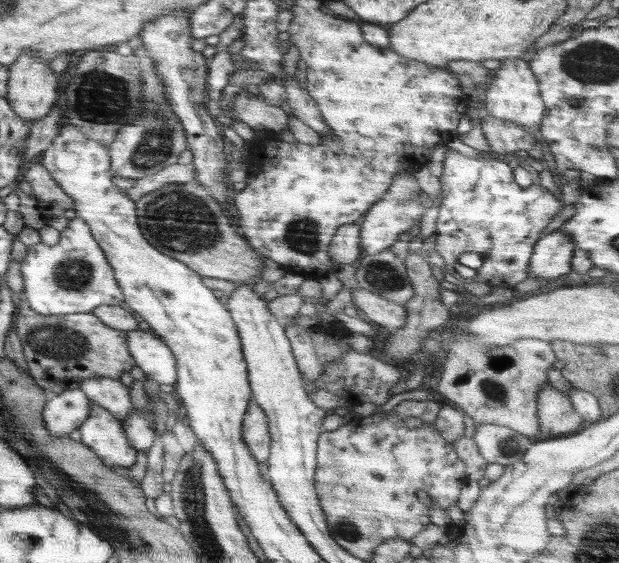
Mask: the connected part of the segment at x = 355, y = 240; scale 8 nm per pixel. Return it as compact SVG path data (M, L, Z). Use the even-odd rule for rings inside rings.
M359 223L340 225L328 247L328 256L335 267L345 264L357 265L362 257L361 241L359 239Z

